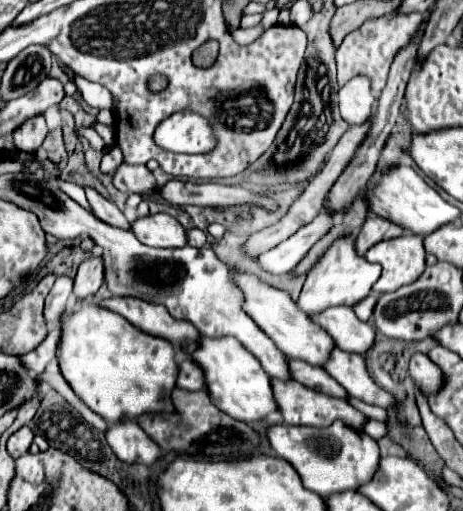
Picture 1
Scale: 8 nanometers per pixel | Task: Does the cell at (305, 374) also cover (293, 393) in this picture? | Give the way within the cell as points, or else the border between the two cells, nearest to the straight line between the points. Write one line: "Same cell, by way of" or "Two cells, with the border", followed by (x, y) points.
Two cells, with the border (292, 379), (295, 379), (296, 383), (303, 384), (304, 387), (311, 388), (311, 390), (349, 401)

